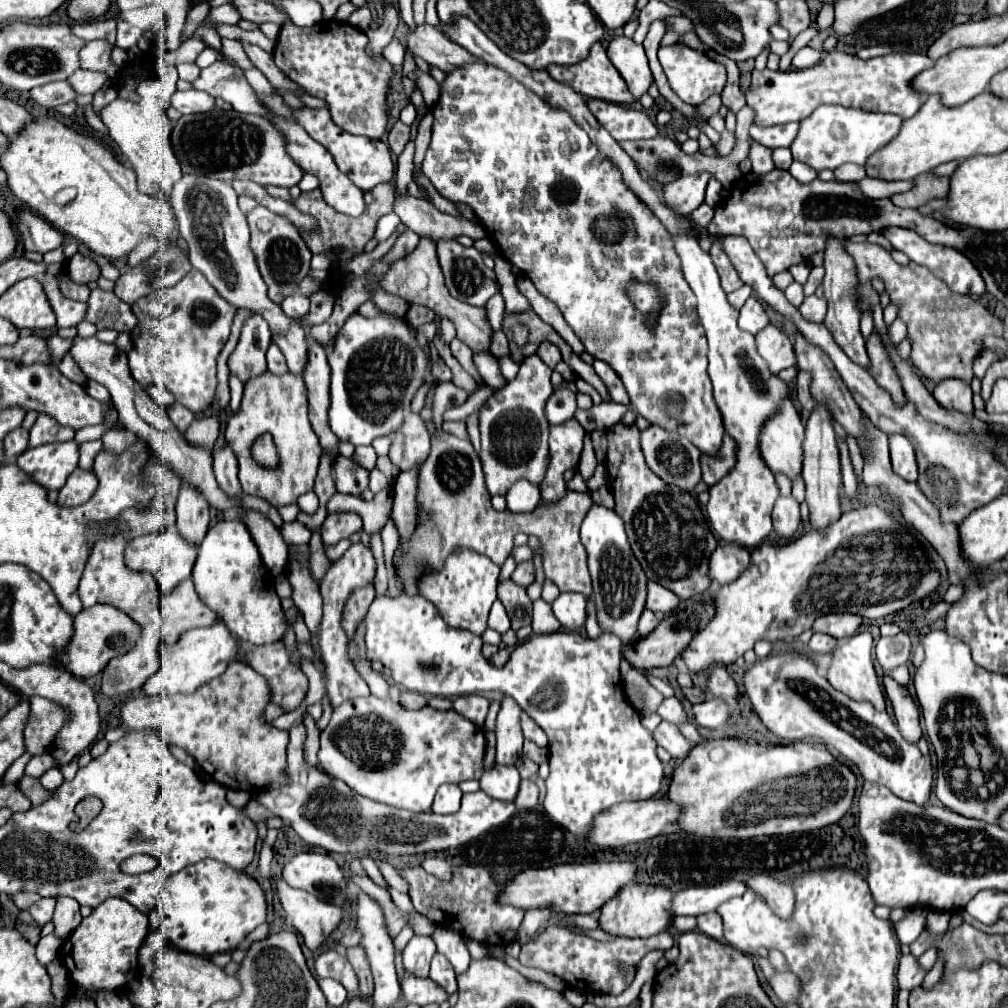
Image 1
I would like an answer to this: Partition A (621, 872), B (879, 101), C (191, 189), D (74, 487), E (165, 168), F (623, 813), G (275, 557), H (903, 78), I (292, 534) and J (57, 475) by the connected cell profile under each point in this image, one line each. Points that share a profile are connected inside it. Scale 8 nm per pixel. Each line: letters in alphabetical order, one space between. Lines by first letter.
A
B H
C
D
E
F
G
I
J

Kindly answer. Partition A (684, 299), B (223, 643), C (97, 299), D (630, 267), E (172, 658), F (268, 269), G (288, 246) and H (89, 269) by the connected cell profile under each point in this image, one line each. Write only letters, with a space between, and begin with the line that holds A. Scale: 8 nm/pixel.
A D
B E
C
F G
H

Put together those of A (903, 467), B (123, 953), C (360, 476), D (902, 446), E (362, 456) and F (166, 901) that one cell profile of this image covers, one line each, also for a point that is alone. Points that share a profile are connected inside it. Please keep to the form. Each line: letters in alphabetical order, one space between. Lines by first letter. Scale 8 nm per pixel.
A D
B
C
E
F

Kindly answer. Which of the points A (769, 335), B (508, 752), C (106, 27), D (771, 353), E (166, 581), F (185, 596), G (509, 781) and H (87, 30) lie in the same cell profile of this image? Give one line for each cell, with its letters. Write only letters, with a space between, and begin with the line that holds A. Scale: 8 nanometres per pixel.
A D
B
C H
E
F
G

